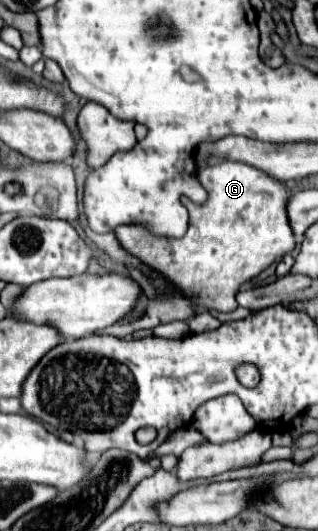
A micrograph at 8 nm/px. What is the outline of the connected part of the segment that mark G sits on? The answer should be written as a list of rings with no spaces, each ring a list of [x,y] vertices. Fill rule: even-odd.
[[[221,161],[213,167],[199,169],[197,179],[207,189],[209,199],[197,205],[183,197],[183,205],[189,211],[189,231],[185,237],[153,237],[135,225],[115,227],[115,237],[127,253],[161,273],[195,307],[227,313],[237,307],[235,293],[239,285],[251,281],[273,261],[293,251],[295,239],[285,211],[291,189],[255,167],[235,161]]]

